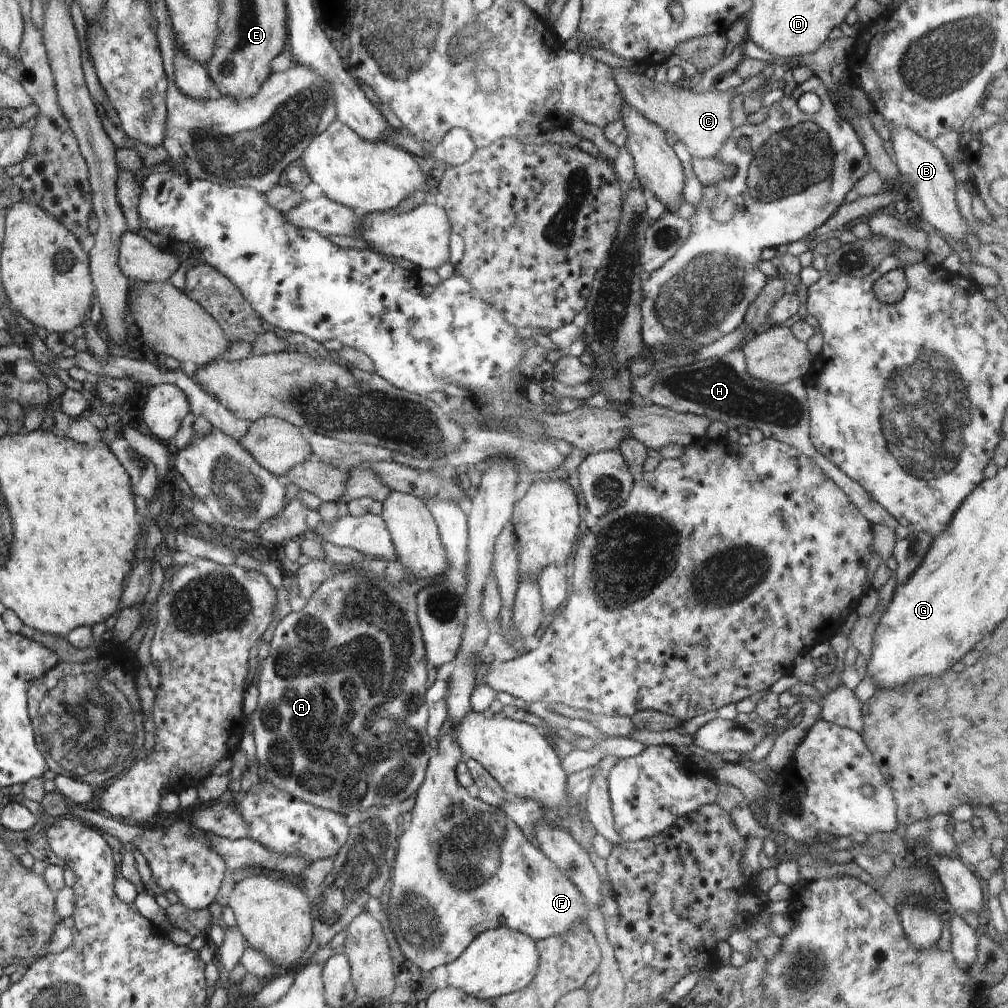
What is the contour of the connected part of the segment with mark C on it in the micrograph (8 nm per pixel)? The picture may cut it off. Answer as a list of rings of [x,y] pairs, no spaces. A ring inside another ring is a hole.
[[[620,67],[614,71],[615,81],[628,106],[661,126],[664,132],[666,130],[676,132],[692,157],[715,158],[734,128],[730,119],[730,100],[735,97],[734,90],[706,91],[706,94],[699,94],[695,92],[694,86],[684,89],[668,81],[657,83],[644,75],[644,72],[636,73],[629,67]]]

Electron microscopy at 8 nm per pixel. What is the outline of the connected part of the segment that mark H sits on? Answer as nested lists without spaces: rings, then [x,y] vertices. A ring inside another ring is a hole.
[[[742,348],[727,352],[722,358],[710,358],[704,362],[688,363],[686,366],[668,366],[666,370],[660,372],[660,376],[656,378],[656,383],[651,391],[651,398],[654,405],[671,408],[679,413],[690,413],[693,415],[704,415],[710,420],[720,420],[729,428],[738,428],[739,426],[747,426],[751,428],[759,428],[766,438],[775,438],[780,442],[795,446],[804,456],[811,458],[828,478],[831,478],[847,495],[848,498],[858,507],[862,516],[869,520],[872,525],[881,524],[889,529],[894,529],[899,522],[889,513],[883,506],[880,506],[858,482],[846,476],[838,467],[834,466],[823,454],[820,454],[812,444],[809,437],[809,402],[803,379],[801,377],[790,380],[783,385],[767,383],[756,380],[751,377],[747,371],[747,364]]]

